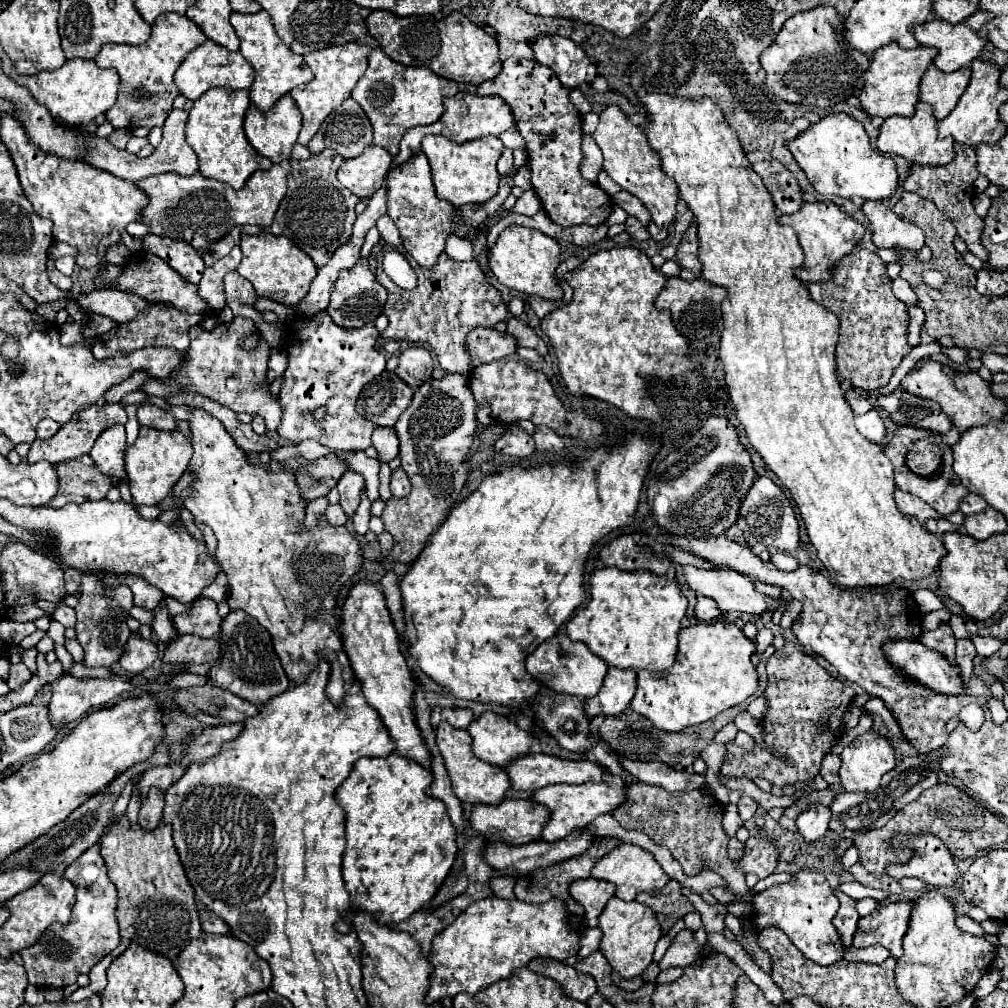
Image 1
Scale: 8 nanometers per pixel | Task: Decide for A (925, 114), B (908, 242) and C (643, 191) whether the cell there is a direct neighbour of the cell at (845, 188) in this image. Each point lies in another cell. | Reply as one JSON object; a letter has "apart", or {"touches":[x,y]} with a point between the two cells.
{"A":{"touches":[880,151]},"B":{"touches":[876,200]},"C":"apart"}

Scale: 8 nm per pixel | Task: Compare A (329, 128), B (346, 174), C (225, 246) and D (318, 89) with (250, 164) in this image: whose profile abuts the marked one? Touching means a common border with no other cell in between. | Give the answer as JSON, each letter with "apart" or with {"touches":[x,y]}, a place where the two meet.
{"A":"apart","B":"apart","C":"apart","D":"apart"}

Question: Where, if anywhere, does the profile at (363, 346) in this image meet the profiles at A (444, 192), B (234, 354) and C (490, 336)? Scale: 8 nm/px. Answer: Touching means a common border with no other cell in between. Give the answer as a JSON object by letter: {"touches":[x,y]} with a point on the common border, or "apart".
{"A":"apart","B":{"touches":[281,412]},"C":"apart"}

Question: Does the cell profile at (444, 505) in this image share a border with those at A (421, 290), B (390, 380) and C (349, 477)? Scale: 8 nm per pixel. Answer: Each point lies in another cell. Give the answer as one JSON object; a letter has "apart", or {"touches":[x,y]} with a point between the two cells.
{"A":{"touches":[458,372]},"B":{"touches":[405,408]},"C":"apart"}

